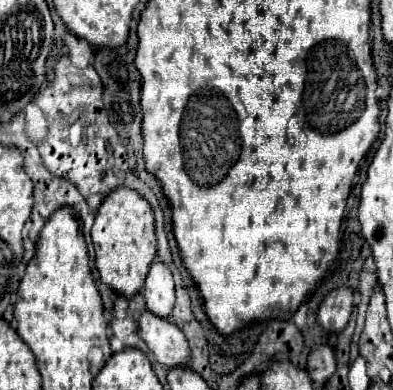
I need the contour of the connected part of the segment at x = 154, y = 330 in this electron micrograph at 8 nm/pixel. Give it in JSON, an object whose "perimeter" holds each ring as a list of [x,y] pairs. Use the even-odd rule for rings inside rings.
{"perimeter":[[[144,309],[138,319],[138,335],[144,339],[156,361],[164,367],[182,367],[188,363],[190,351],[184,333],[170,319],[158,317]]]}

